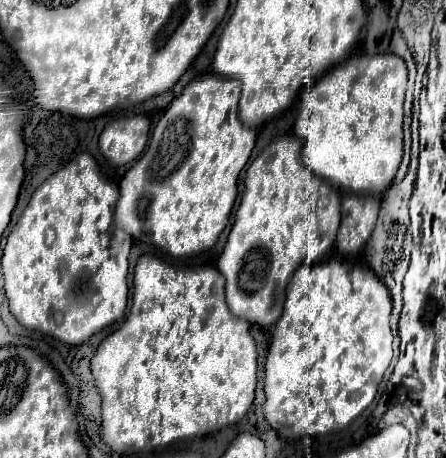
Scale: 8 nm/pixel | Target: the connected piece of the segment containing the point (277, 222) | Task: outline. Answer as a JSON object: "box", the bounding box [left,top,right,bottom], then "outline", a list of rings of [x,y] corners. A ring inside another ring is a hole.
{"box":[217,139,339,327],"outline":[[[279,139],[273,141],[247,169],[245,193],[241,205],[235,213],[235,225],[229,233],[227,245],[217,261],[219,271],[225,275],[227,305],[233,315],[247,319],[255,325],[269,327],[277,323],[285,303],[285,289],[291,275],[307,259],[321,259],[335,243],[339,227],[339,193],[337,187],[329,185],[325,179],[319,179],[309,171],[309,165],[301,153],[301,139]]]}

